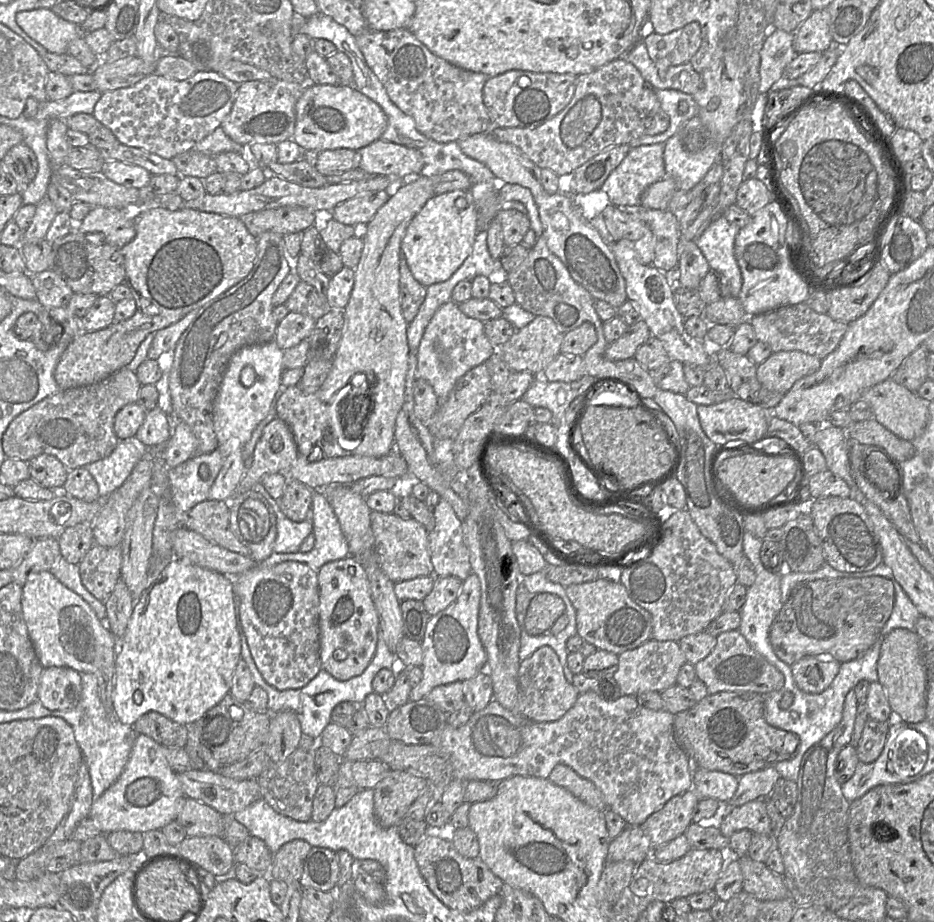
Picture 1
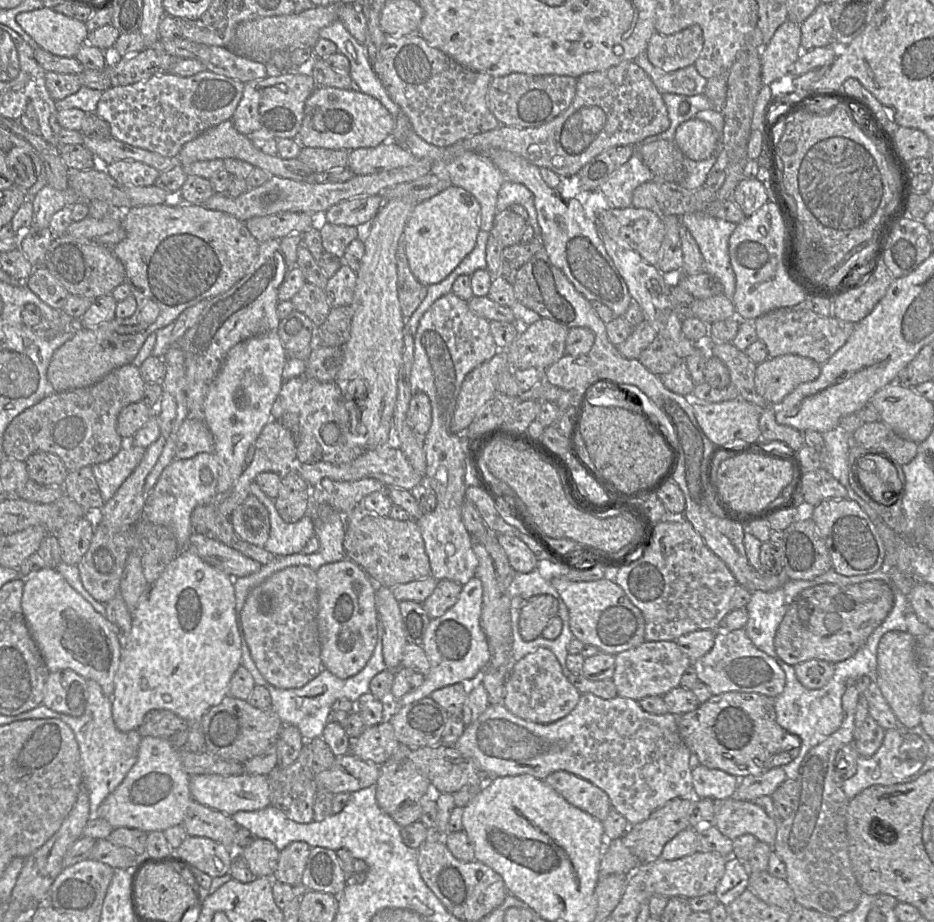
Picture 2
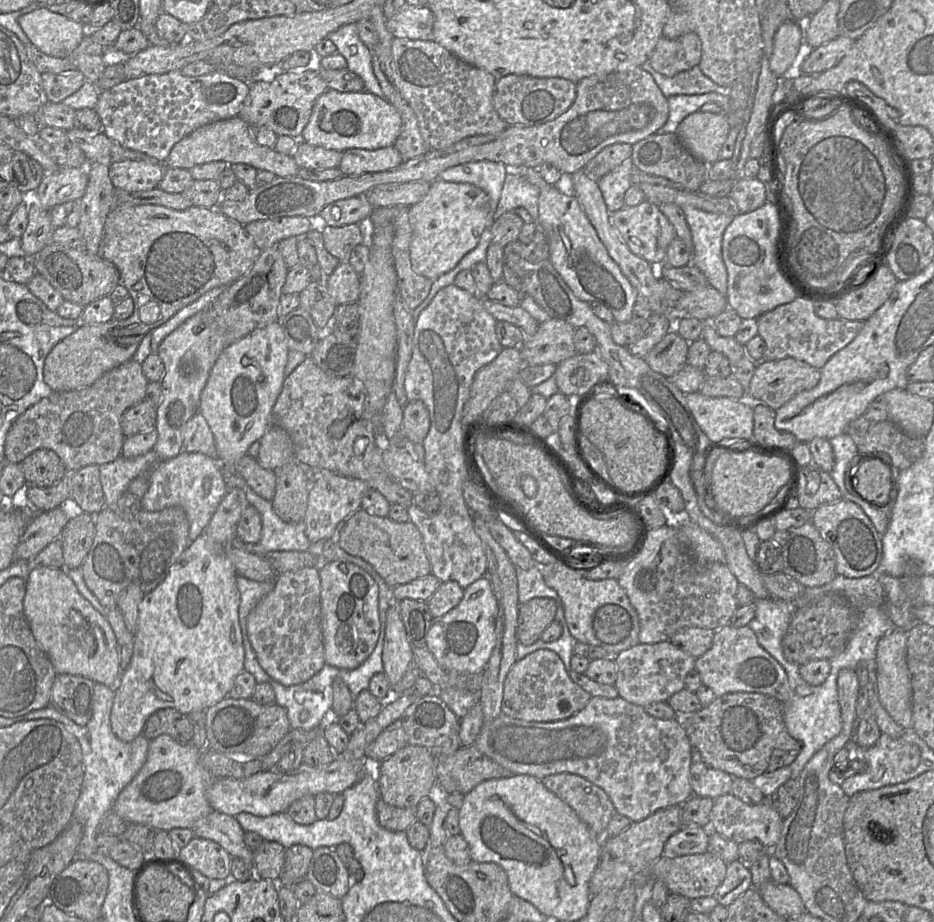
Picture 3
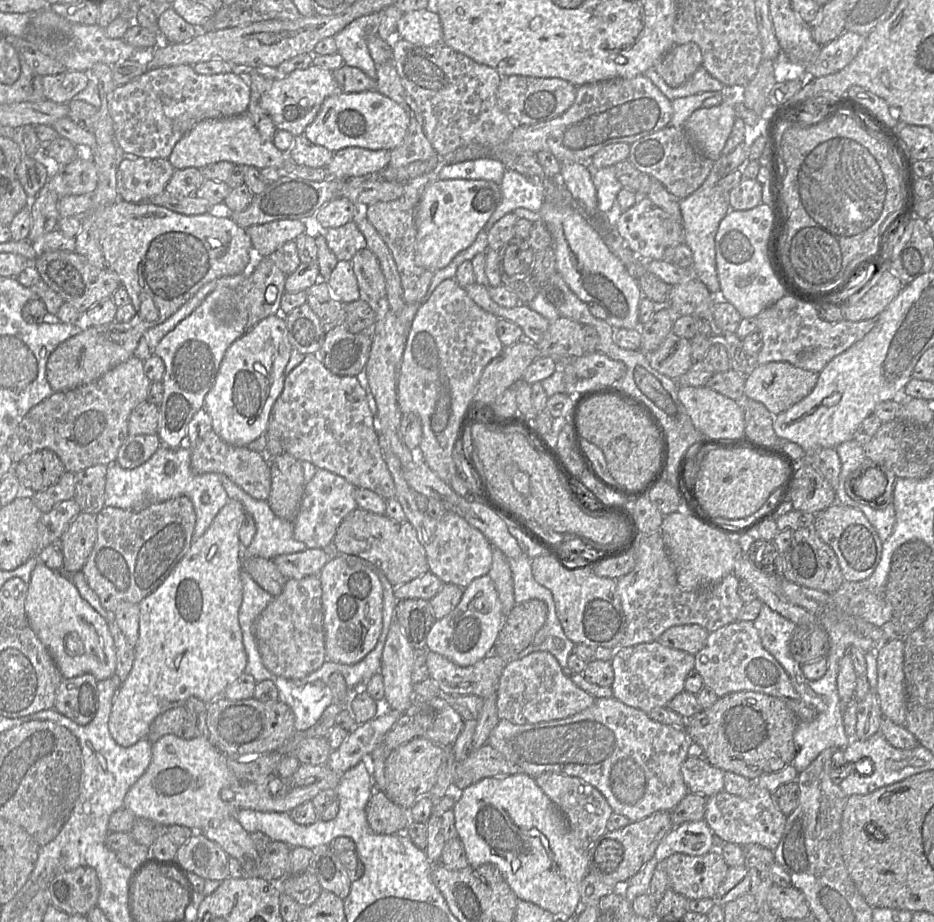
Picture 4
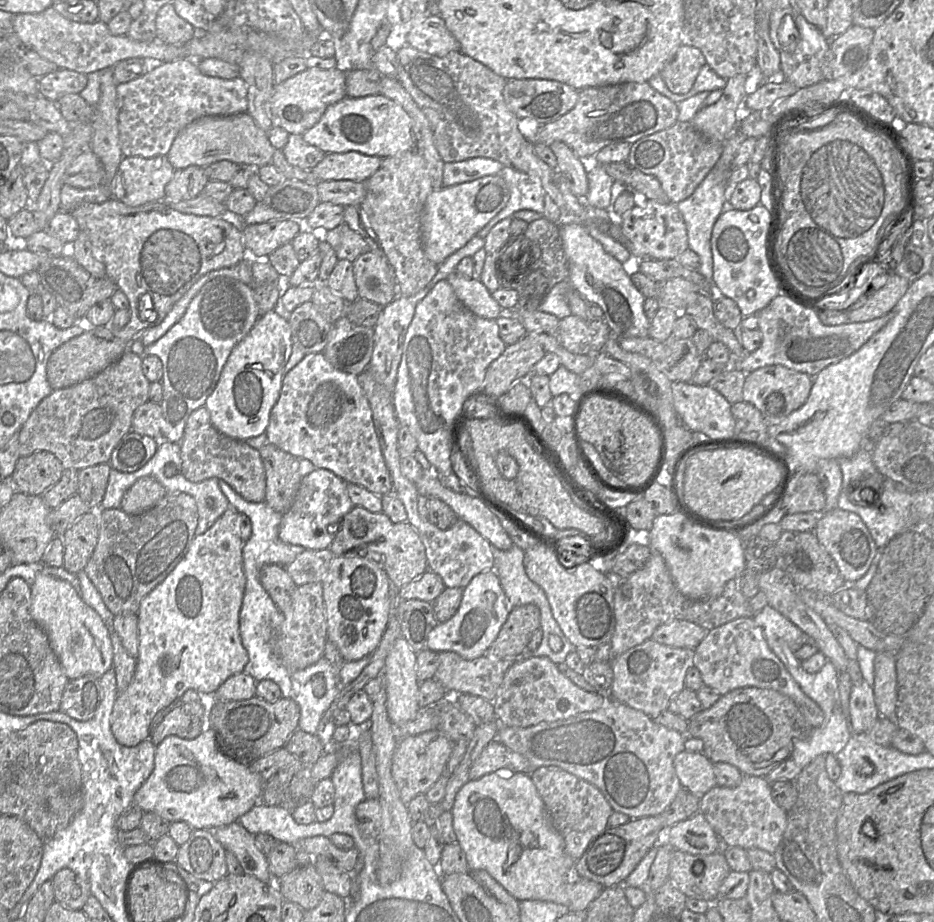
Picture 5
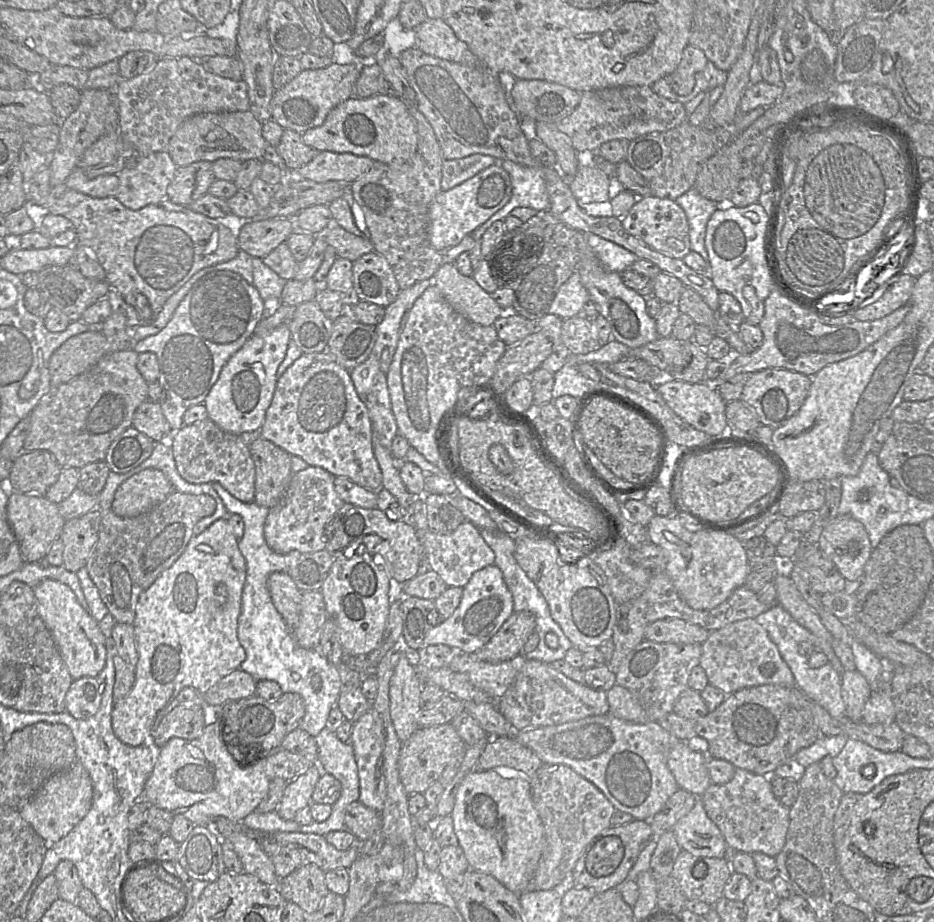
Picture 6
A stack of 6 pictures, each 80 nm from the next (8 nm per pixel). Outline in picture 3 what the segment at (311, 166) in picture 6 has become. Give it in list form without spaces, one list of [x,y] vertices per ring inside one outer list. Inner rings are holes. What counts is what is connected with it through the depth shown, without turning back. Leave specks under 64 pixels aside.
[[[393,146],[376,150],[347,149],[338,166],[344,176],[381,172],[396,168],[404,162],[400,152]]]

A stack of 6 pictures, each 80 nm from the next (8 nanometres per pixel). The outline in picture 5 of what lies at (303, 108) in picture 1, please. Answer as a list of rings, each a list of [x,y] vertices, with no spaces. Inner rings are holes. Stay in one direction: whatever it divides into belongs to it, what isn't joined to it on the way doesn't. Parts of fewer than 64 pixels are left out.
[[[384,95],[345,97],[327,107],[319,122],[302,134],[310,145],[328,153],[356,151],[387,158],[403,154],[414,143],[412,119],[402,106]]]

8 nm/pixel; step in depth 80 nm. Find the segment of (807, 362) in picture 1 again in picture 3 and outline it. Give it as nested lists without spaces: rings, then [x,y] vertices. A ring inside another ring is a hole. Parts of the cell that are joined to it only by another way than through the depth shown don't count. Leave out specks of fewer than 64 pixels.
[[[787,357],[757,362],[747,391],[747,399],[778,410],[796,394],[814,388],[820,381],[820,369]]]

